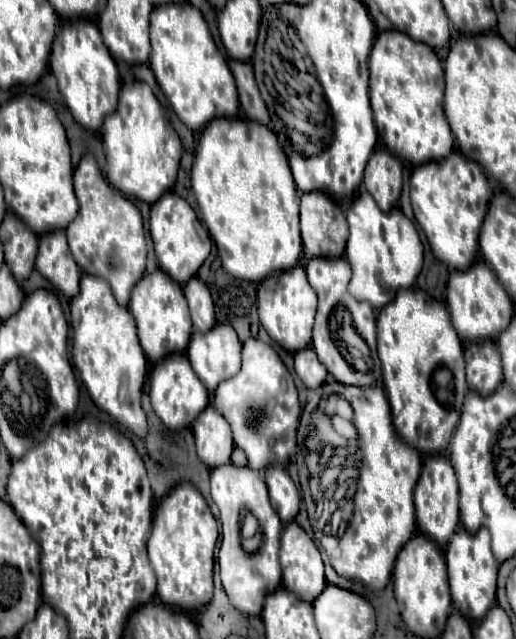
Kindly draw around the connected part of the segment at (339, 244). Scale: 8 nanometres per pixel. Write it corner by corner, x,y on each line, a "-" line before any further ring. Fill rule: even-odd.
303,193
299,203
299,219
301,219
301,239
303,239
303,255
307,259
313,257
341,257
345,251
349,227
343,211
337,203
333,203
325,193

